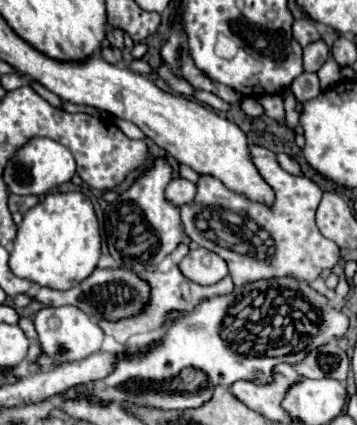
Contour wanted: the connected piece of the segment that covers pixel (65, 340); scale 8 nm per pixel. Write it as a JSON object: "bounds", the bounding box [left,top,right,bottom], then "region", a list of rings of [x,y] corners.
{"bounds":[34,306,104,364],"region":[[[76,306],[42,308],[34,318],[34,326],[38,332],[38,342],[40,342],[42,352],[48,354],[50,358],[56,358],[56,364],[74,362],[74,360],[90,356],[100,350],[102,340],[104,340],[104,332],[100,330],[100,326]]]}

